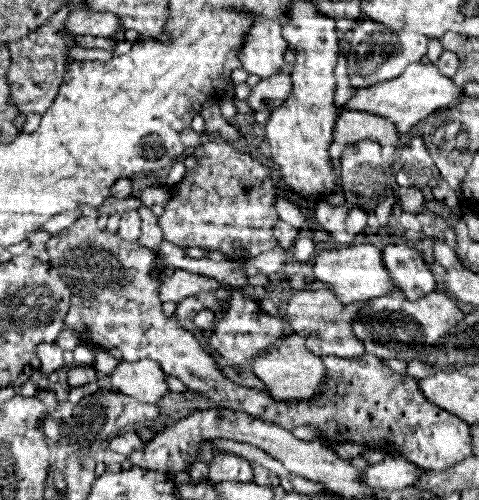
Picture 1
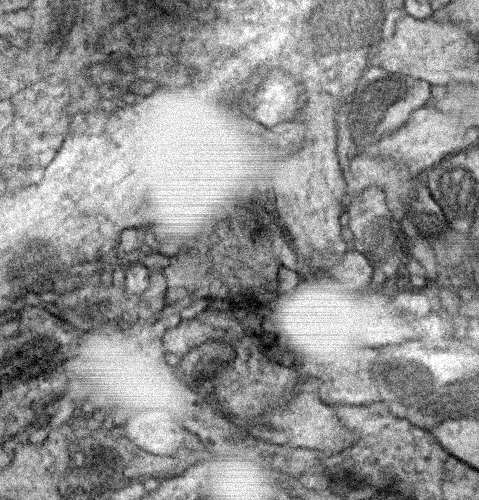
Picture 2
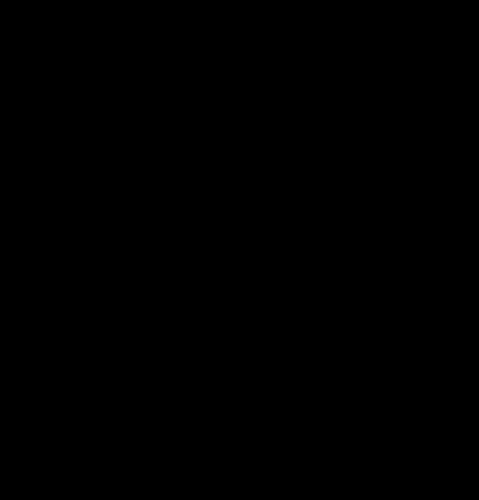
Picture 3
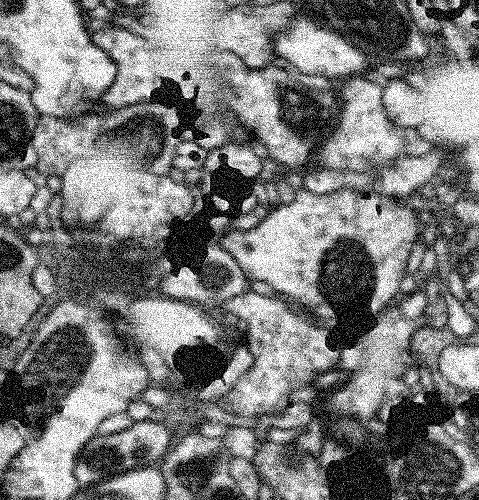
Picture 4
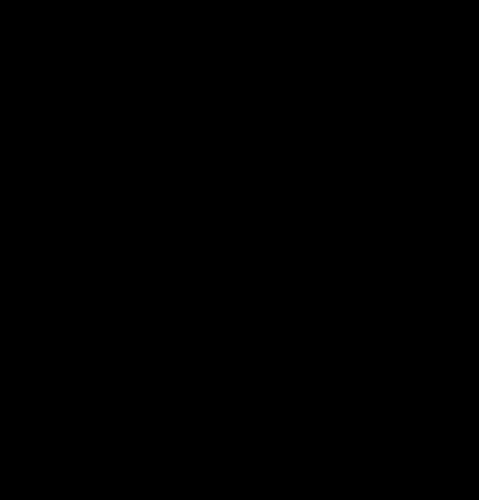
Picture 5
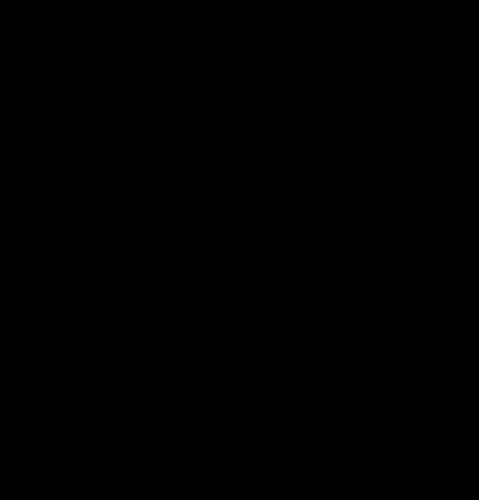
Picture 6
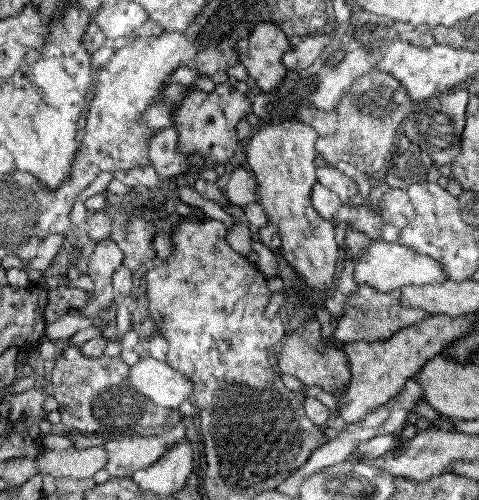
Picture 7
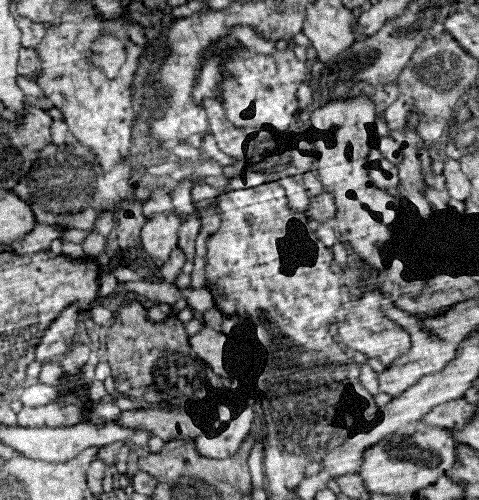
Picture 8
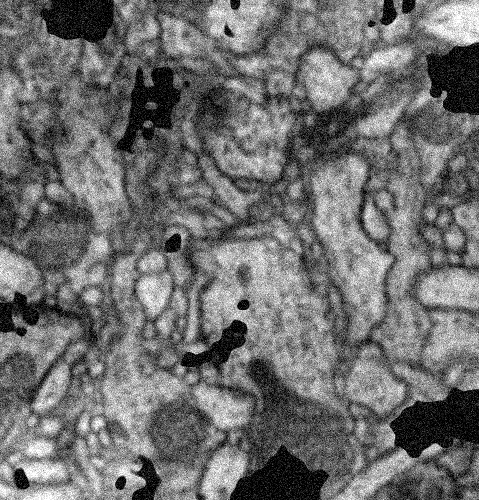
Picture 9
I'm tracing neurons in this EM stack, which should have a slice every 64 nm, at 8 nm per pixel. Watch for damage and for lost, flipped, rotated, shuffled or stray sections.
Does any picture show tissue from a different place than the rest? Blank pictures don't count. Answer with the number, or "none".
4

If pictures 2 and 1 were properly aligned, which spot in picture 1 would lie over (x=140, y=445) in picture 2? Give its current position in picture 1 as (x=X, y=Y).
(x=132, y=395)

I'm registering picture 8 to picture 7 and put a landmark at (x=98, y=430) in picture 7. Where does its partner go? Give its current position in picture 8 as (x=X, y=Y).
(x=153, y=398)

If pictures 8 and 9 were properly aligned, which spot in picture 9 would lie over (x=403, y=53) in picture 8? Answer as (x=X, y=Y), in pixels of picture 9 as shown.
(x=396, y=104)

